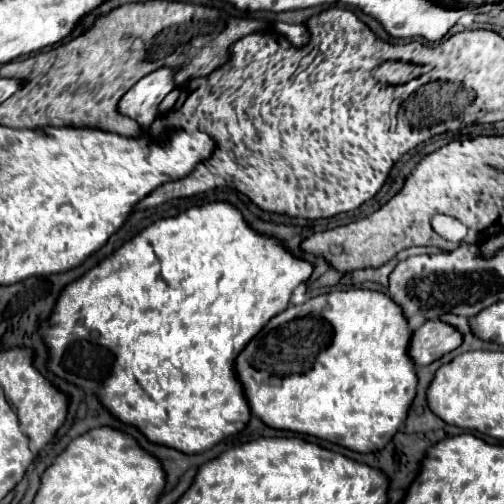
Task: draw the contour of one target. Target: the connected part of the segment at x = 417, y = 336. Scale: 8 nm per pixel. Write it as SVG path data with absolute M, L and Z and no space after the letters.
M426 321L422 327L418 327L412 333L408 355L412 357L416 367L430 365L432 361L456 349L460 343L462 343L462 335L454 327L442 321Z

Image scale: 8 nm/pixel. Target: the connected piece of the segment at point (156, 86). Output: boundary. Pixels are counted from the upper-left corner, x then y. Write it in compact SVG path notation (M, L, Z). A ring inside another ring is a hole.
M169 67L152 71L122 95L116 109L120 111L120 115L138 121L146 131L158 117L160 101L175 88L174 75L175 70Z

